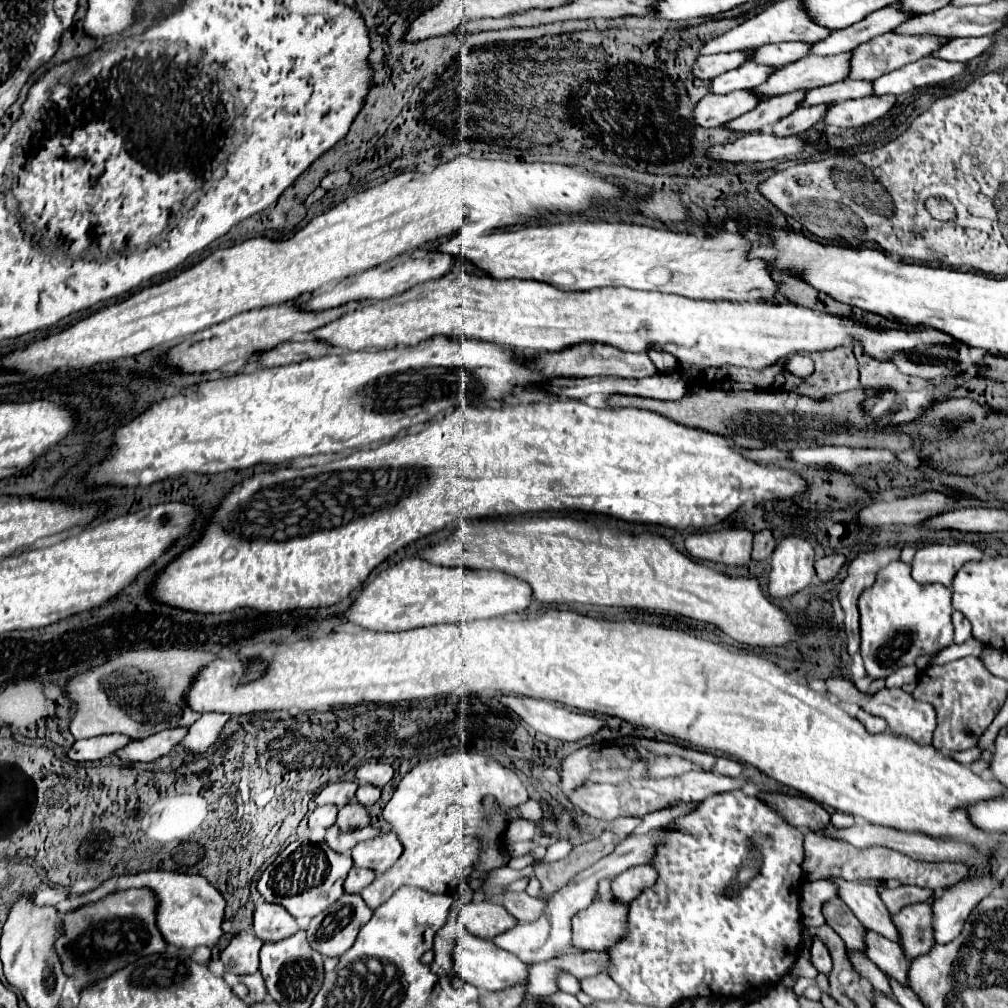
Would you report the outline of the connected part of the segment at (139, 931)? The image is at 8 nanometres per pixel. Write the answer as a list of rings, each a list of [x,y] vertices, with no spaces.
[[[129,889],[85,905],[65,917],[65,935],[57,939],[57,953],[67,975],[75,977],[77,989],[115,973],[117,969],[153,953],[163,953],[167,943],[157,927],[157,897],[151,889]]]

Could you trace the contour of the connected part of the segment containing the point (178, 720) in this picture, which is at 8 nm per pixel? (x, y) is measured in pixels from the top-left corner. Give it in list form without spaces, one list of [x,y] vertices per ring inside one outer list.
[[[141,649],[123,653],[105,665],[77,675],[67,685],[67,695],[77,705],[69,727],[71,735],[75,739],[89,739],[121,733],[131,739],[143,739],[163,729],[191,727],[199,715],[193,713],[181,697],[185,695],[189,681],[193,681],[193,673],[197,673],[205,661],[213,659],[213,653],[193,649]]]

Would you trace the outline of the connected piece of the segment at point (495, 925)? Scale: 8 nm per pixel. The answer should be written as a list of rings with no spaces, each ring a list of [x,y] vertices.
[[[491,901],[466,902],[457,914],[457,921],[481,939],[493,939],[519,923],[503,905]]]

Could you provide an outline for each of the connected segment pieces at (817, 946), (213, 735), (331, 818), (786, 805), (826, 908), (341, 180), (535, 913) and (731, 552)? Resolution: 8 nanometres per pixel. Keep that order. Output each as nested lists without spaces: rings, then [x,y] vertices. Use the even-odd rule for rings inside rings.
[[[813,937],[813,947],[811,947],[811,961],[815,965],[817,971],[829,975],[831,969],[831,957],[829,957],[829,949],[825,947],[825,943],[819,937]]]
[[[203,713],[201,719],[189,729],[189,733],[179,741],[179,745],[191,755],[205,753],[215,745],[221,729],[223,729],[221,713]]]
[[[323,805],[323,807],[315,807],[315,811],[309,815],[309,827],[311,829],[327,829],[331,823],[335,823],[337,817],[337,807],[335,805]]]
[[[761,793],[759,797],[797,829],[821,829],[821,825],[829,821],[829,813],[809,797],[791,797],[781,793]]]
[[[839,897],[823,905],[823,915],[827,923],[843,937],[849,951],[867,951],[865,927],[857,921],[857,917],[853,917],[853,913],[849,913],[849,907]]]
[[[333,171],[333,173],[327,173],[327,175],[321,179],[321,187],[323,187],[325,191],[331,191],[331,189],[337,189],[337,187],[349,183],[349,179],[351,179],[349,171]]]
[[[525,891],[523,893],[505,893],[503,897],[503,905],[509,907],[509,911],[521,921],[521,923],[529,923],[539,919],[541,915],[541,901],[537,901],[535,897],[529,897]]]
[[[737,527],[723,531],[697,531],[687,535],[685,547],[695,559],[725,565],[747,565],[751,559],[753,533]]]

